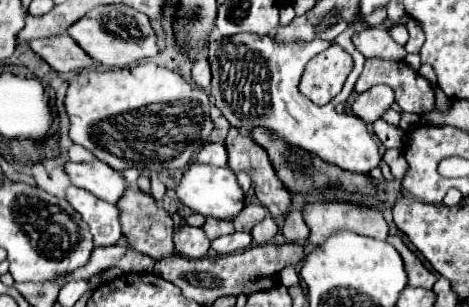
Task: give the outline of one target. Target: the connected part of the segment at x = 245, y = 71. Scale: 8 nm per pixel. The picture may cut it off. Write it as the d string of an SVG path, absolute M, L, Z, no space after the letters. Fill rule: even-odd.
M357 21L335 41L277 41L273 35L257 33L237 33L233 37L211 41L207 59L213 77L209 91L215 99L215 107L221 109L223 117L231 123L231 127L237 127L241 135L249 135L249 129L269 129L269 133L281 137L281 141L297 145L309 153L317 153L317 157L323 161L329 161L353 173L369 175L371 169L381 167L381 153L373 133L369 133L367 125L363 121L357 121L357 117L345 117L343 113L335 111L339 103L345 103L349 99L353 85L361 75L365 57L353 47L351 35L363 29L367 29L367 25L363 21ZM333 43L343 47L353 57L353 71L345 79L341 93L321 107L301 95L299 83L307 61Z

